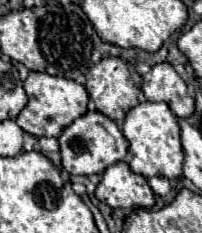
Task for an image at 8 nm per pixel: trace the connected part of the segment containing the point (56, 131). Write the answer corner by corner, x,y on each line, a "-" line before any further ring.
30,71
24,81
24,91
28,95
28,105
16,117
16,123
34,137
60,137
60,133
80,115
86,113
88,91
76,81
54,77
48,73

